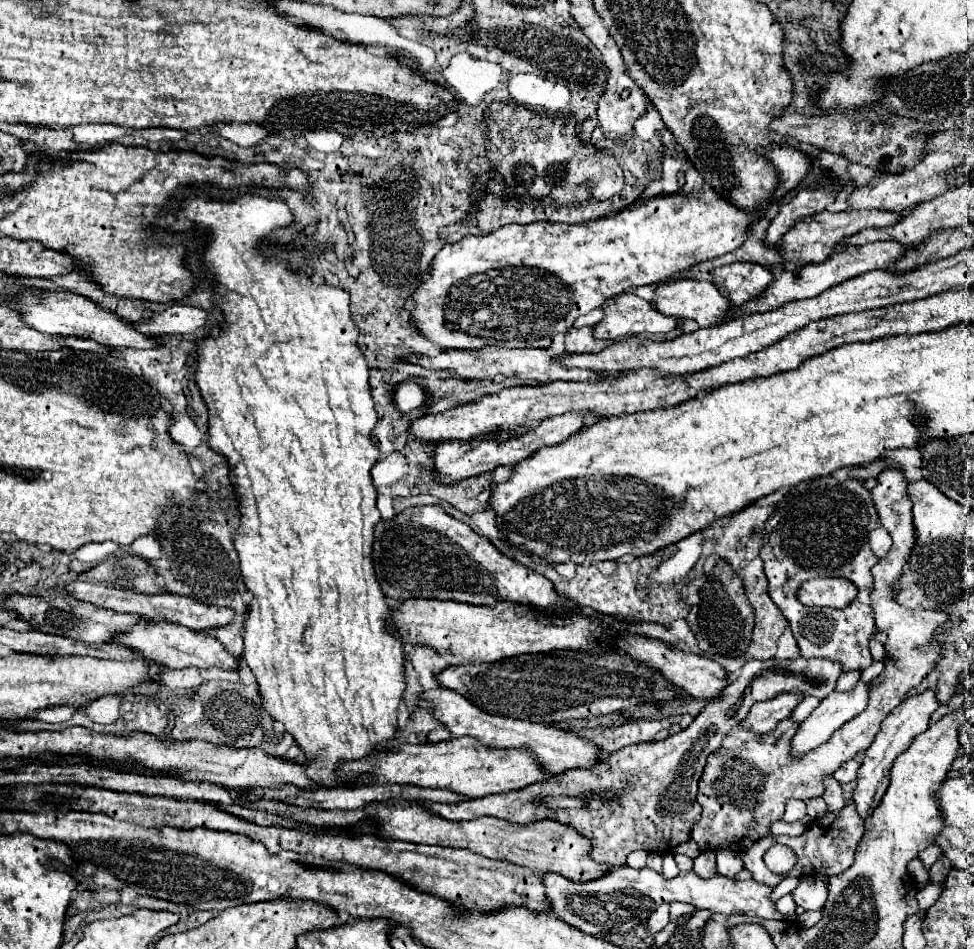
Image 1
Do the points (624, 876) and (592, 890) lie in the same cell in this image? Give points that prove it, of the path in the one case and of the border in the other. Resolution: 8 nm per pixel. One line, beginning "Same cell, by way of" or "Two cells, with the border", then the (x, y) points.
Same cell, by way of (609, 885)

